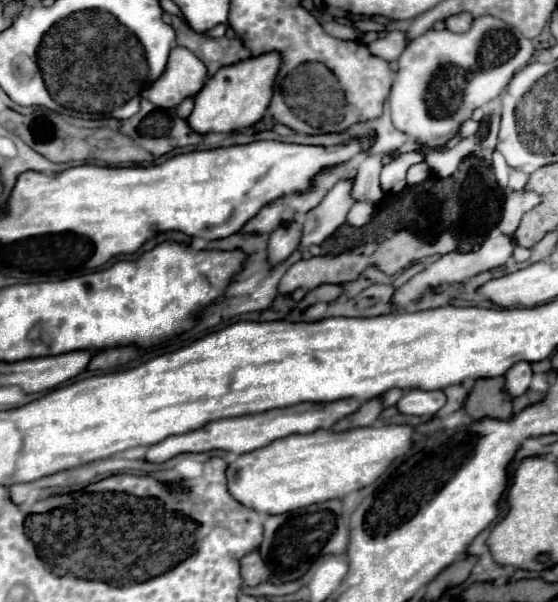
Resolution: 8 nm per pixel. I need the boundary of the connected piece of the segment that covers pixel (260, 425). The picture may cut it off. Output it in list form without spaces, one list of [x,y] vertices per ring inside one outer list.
[[[342,398],[336,402],[302,402],[288,408],[268,410],[262,414],[248,414],[240,418],[222,418],[216,422],[208,422],[208,426],[202,426],[200,430],[190,430],[188,434],[174,434],[172,438],[164,438],[164,442],[158,442],[156,446],[150,446],[144,454],[146,462],[162,464],[178,454],[186,452],[208,452],[208,450],[226,450],[234,454],[252,452],[256,448],[262,448],[270,444],[272,440],[286,438],[290,434],[310,434],[314,430],[328,430],[338,422],[340,418],[356,412],[360,408],[360,400],[356,398]]]

